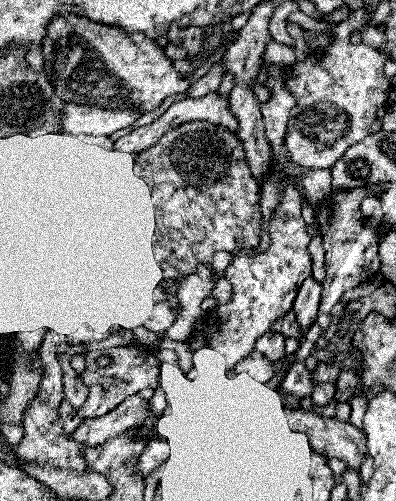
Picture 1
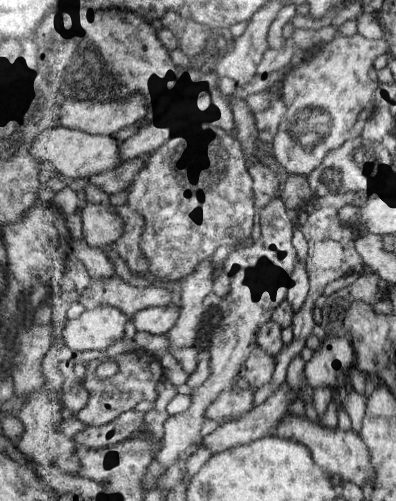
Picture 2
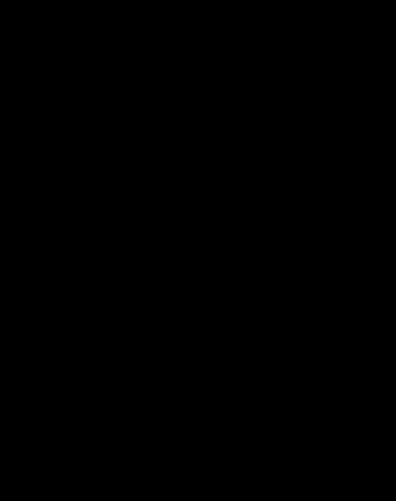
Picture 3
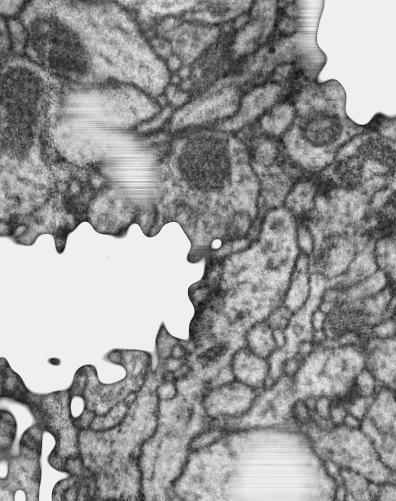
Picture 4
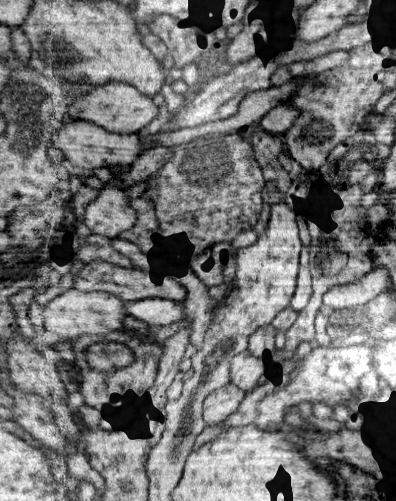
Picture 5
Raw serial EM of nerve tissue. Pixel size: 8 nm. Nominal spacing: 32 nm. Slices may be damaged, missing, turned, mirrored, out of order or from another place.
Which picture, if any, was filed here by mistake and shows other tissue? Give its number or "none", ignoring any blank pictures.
none

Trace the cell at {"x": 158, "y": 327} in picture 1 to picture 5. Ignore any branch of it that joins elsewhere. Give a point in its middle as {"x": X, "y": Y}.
{"x": 161, "y": 312}

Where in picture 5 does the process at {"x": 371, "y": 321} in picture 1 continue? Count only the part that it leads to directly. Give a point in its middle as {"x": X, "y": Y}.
{"x": 392, "y": 358}

